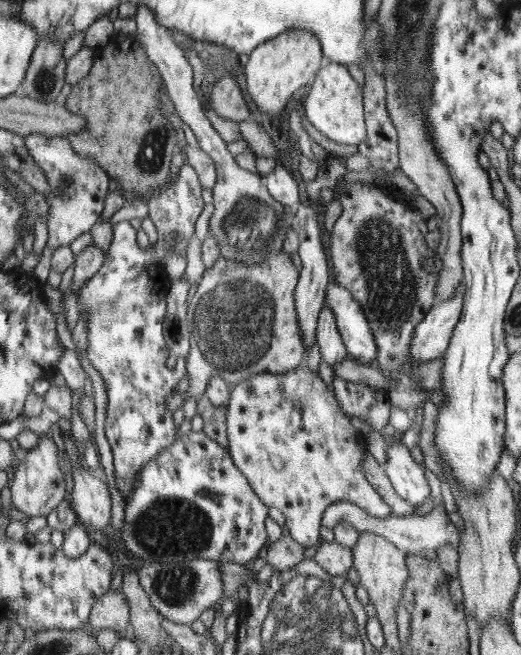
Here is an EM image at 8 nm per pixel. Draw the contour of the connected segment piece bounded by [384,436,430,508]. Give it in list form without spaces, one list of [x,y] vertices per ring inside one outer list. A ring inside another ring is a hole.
[[[400,438],[388,439],[385,471],[394,490],[414,508],[423,504],[430,496],[430,486],[424,470],[412,457],[410,449],[402,444]]]

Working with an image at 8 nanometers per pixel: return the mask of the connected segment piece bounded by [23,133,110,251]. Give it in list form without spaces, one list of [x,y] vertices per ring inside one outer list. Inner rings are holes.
[[[32,133],[23,137],[32,158],[44,174],[47,174],[50,185],[50,190],[44,193],[51,205],[51,215],[47,222],[47,247],[56,251],[61,247],[70,246],[80,234],[91,232],[96,220],[100,218],[104,210],[104,198],[110,186],[108,172],[102,166],[98,166],[94,158],[84,158],[79,154],[65,135],[48,137],[42,133]]]

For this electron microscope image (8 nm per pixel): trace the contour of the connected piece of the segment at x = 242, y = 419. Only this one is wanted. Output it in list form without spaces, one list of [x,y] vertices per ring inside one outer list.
[[[300,366],[299,369],[289,370],[283,374],[271,374],[261,373],[251,377],[247,381],[236,383],[232,385],[230,400],[227,404],[227,434],[230,438],[230,445],[228,450],[231,453],[231,457],[234,459],[235,465],[239,467],[241,471],[246,475],[250,485],[254,488],[257,495],[263,499],[264,503],[268,506],[274,506],[278,510],[282,511],[286,518],[286,527],[290,531],[290,536],[300,542],[302,546],[310,547],[318,543],[316,538],[316,524],[320,526],[320,520],[326,512],[328,506],[336,504],[338,501],[348,501],[357,504],[360,508],[363,508],[367,513],[375,518],[390,517],[391,506],[387,501],[379,494],[379,491],[375,489],[368,482],[366,474],[363,468],[364,460],[367,460],[368,452],[364,456],[364,438],[360,438],[360,434],[356,434],[354,426],[352,426],[351,416],[348,416],[339,402],[339,398],[336,398],[336,394],[330,387],[326,386],[321,380],[318,374],[313,374],[312,370],[308,366]]]

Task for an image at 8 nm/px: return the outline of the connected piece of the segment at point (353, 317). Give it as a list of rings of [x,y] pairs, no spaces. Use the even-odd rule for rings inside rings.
[[[329,283],[325,305],[331,309],[336,327],[349,357],[366,364],[377,364],[379,346],[375,334],[362,310],[362,304],[346,288]]]

